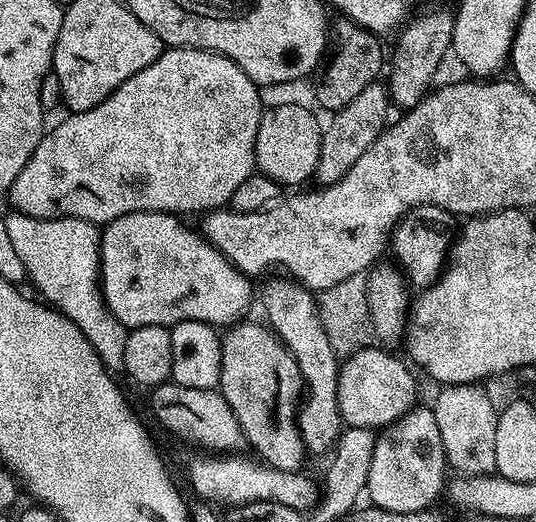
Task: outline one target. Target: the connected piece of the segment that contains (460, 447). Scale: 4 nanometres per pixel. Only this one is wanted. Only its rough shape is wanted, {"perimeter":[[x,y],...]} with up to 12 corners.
{"perimeter":[[480,384],[433,401],[447,465],[495,471],[496,404]]}

